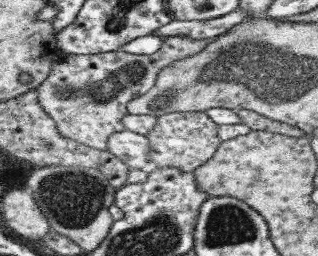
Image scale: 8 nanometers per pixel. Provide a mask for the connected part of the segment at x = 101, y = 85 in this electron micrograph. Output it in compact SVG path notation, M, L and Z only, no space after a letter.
M166 37L161 48L151 55L125 53L122 50L95 55L64 55L36 88L38 103L51 116L56 128L65 138L105 151L109 136L125 128L121 120L128 113L127 103L151 90L155 86L159 71L177 60L201 52L215 39Z

